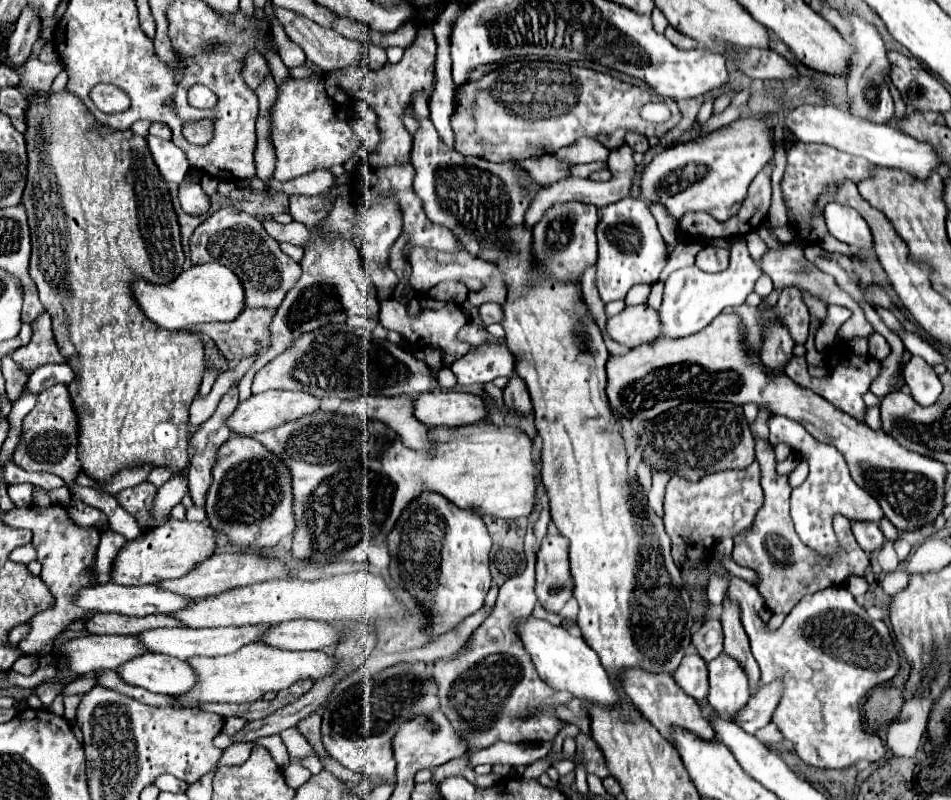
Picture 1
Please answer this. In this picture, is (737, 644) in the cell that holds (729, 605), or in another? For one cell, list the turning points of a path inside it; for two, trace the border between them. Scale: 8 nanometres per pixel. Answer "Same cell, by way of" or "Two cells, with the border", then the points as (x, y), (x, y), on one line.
Same cell, by way of (739, 642)

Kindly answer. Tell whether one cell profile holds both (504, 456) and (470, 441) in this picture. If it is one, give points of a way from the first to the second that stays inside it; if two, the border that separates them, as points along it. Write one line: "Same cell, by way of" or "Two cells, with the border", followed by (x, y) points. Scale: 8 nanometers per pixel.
Same cell, by way of (502, 447)

